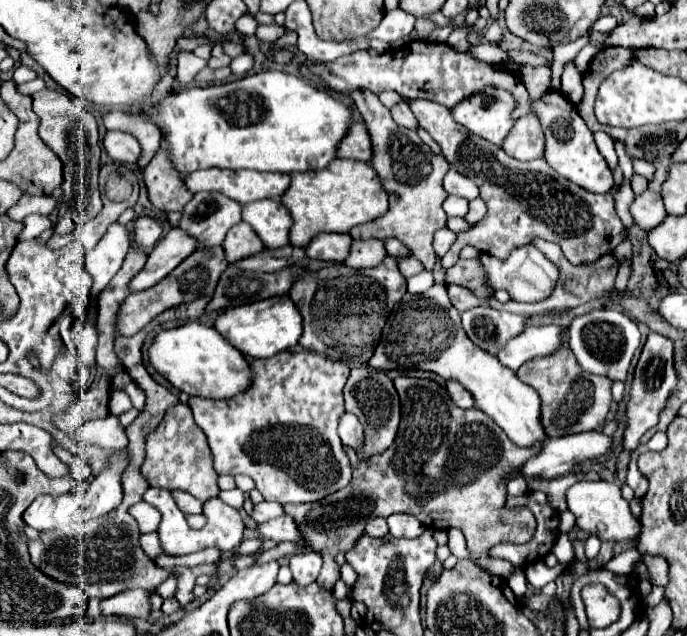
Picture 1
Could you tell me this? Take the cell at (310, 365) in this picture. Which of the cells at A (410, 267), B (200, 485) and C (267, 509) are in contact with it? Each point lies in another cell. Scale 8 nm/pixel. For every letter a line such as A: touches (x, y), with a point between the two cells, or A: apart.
A: apart
B: touches (204, 438)
C: touches (273, 501)

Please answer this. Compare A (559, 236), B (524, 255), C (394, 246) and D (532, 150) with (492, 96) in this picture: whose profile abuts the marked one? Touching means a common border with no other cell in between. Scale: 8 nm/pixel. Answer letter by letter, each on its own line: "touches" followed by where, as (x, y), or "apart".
A: touches (472, 131)
B: apart
C: apart
D: touches (508, 133)

